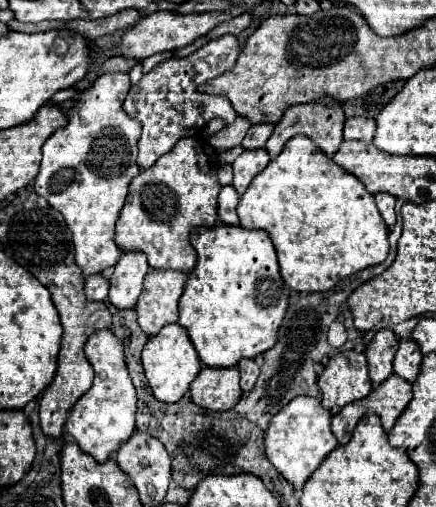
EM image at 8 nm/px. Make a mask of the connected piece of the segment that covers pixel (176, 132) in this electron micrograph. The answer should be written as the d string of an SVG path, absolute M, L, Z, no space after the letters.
M223 35L221 39L203 45L199 51L195 51L189 57L183 59L171 57L155 65L147 75L143 75L143 79L137 85L131 87L123 103L123 109L131 117L137 117L143 125L143 133L139 139L139 157L137 157L137 165L141 169L151 167L161 155L171 151L179 139L199 135L209 119L221 117L227 125L235 121L237 115L225 97L199 93L197 87L209 79L215 79L231 71L237 61L239 49L241 47L235 37Z

